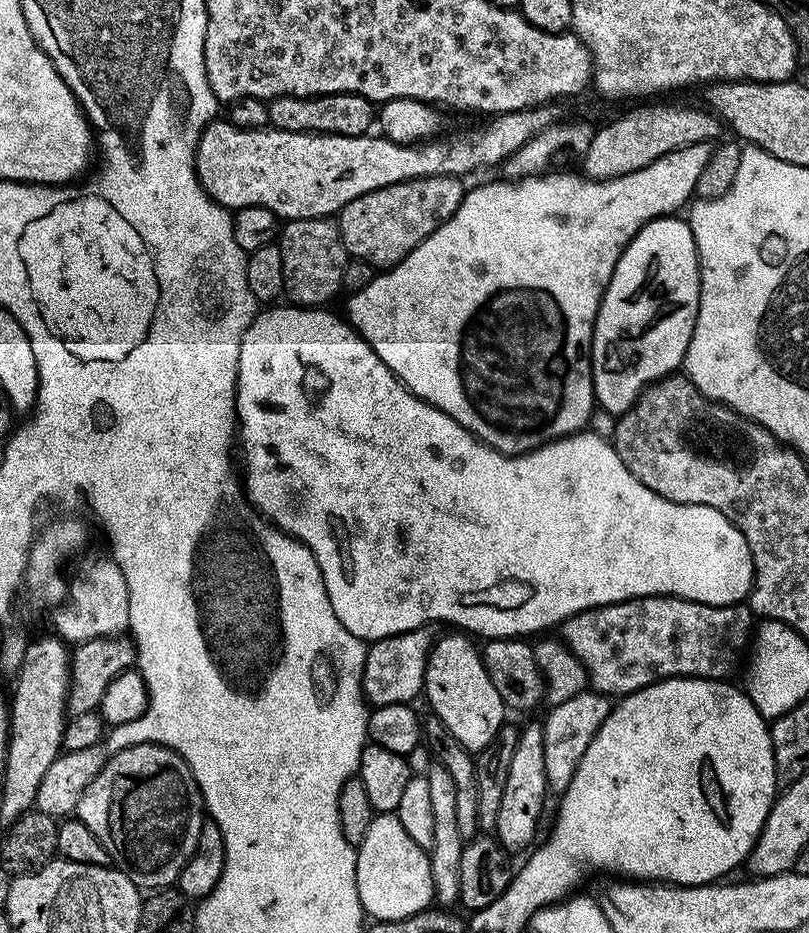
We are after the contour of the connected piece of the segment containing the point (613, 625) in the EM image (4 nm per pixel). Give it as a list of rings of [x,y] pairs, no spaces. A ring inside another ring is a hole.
[[[635,596],[633,600],[603,604],[601,608],[574,614],[559,625],[558,636],[576,655],[578,662],[586,666],[591,691],[601,692],[609,698],[623,698],[660,680],[669,680],[671,676],[722,681],[732,678],[740,663],[743,660],[745,663],[754,636],[754,617],[752,609],[744,602],[714,606],[677,596]]]

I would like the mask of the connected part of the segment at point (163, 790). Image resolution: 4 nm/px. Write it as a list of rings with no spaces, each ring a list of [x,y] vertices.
[[[135,744],[129,748],[123,748],[120,752],[112,752],[105,759],[98,778],[94,778],[94,782],[90,782],[90,786],[86,786],[86,790],[80,795],[80,801],[74,816],[75,819],[82,821],[86,826],[90,826],[90,830],[94,830],[94,834],[98,837],[98,842],[102,842],[102,846],[106,846],[106,850],[112,859],[112,864],[126,873],[130,878],[130,882],[134,882],[136,887],[141,890],[147,890],[147,888],[150,888],[148,890],[159,890],[173,887],[176,879],[182,874],[186,862],[190,862],[190,858],[198,846],[198,834],[202,830],[206,819],[206,809],[204,799],[200,797],[200,785],[197,784],[190,766],[173,748],[167,748],[165,744]]]

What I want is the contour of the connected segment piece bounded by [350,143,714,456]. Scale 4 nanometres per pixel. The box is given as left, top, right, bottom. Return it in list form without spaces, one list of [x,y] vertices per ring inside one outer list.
[[[695,144],[682,150],[674,150],[658,158],[650,166],[613,180],[589,180],[577,176],[529,176],[515,182],[484,184],[481,188],[465,191],[464,201],[454,210],[445,224],[435,228],[410,255],[403,257],[389,272],[373,275],[372,281],[359,292],[351,293],[352,317],[350,323],[364,341],[386,362],[388,369],[411,390],[419,400],[425,400],[438,410],[445,412],[454,422],[458,422],[468,432],[472,432],[484,444],[489,444],[503,456],[521,456],[549,444],[551,440],[561,440],[563,436],[573,436],[589,427],[588,419],[592,408],[597,407],[592,385],[592,329],[596,327],[596,313],[608,286],[608,279],[616,269],[616,263],[627,248],[628,243],[640,233],[640,229],[652,220],[671,217],[684,203],[693,199],[695,183],[702,175],[713,152],[713,145]]]

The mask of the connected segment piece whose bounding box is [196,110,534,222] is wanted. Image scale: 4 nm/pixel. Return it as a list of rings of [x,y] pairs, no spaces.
[[[525,110],[522,112],[505,112],[497,115],[493,124],[482,129],[481,132],[473,134],[472,138],[464,138],[462,140],[452,140],[449,144],[443,144],[440,138],[433,139],[431,142],[421,142],[419,144],[396,144],[392,140],[385,138],[383,135],[365,134],[363,136],[334,136],[326,132],[287,132],[281,128],[240,128],[237,124],[229,122],[227,119],[220,118],[208,125],[200,134],[200,141],[196,143],[196,175],[200,177],[205,192],[216,201],[221,209],[229,208],[235,210],[237,208],[245,208],[246,206],[262,206],[266,210],[270,210],[281,221],[287,222],[290,220],[323,220],[325,218],[335,217],[344,207],[350,202],[354,202],[354,198],[370,194],[379,188],[386,186],[394,186],[401,184],[407,180],[425,180],[427,176],[455,176],[464,178],[467,172],[472,172],[475,168],[488,168],[503,164],[504,159],[510,154],[519,152],[523,144],[528,143],[533,139],[534,130],[532,132],[532,115],[531,111]]]

